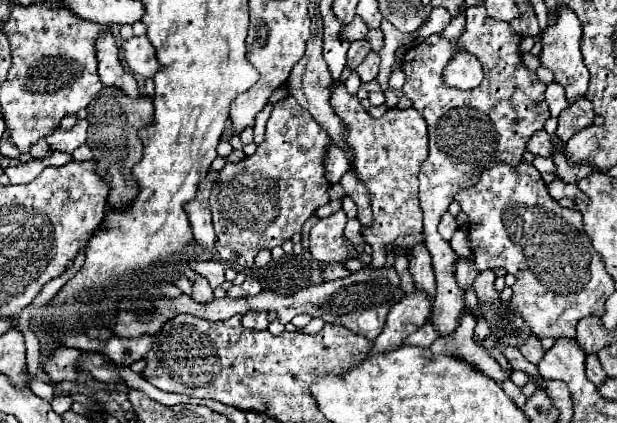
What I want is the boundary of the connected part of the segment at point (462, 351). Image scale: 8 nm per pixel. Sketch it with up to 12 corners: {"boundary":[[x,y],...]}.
{"boundary":[[460,319],[456,333],[438,337],[434,353],[448,353],[478,365],[498,383],[512,373],[502,369],[484,347],[472,339],[476,319]]}

